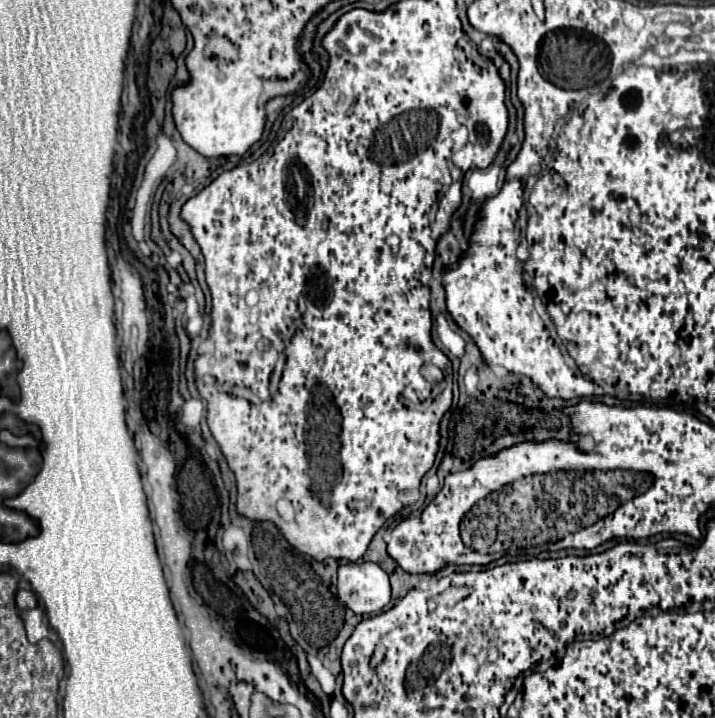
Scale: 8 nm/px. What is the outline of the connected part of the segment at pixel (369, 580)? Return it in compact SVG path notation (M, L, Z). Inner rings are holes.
M373 561L341 563L337 577L339 601L357 615L379 613L391 601L389 575Z

